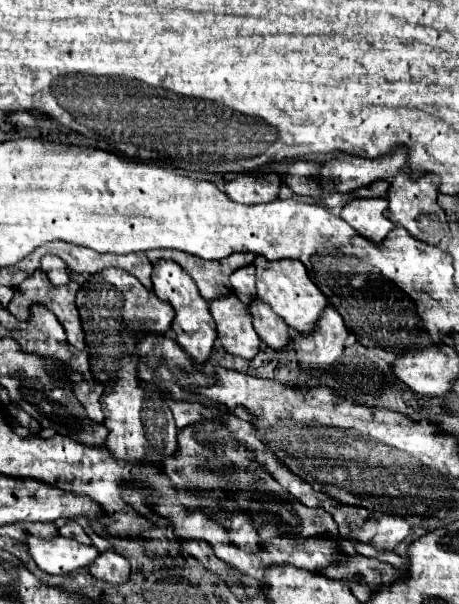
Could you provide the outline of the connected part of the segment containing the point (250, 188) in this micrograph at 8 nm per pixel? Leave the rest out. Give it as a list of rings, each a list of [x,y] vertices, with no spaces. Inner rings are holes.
[[[240,172],[226,182],[224,192],[240,204],[260,204],[278,198],[278,176],[262,172]]]

